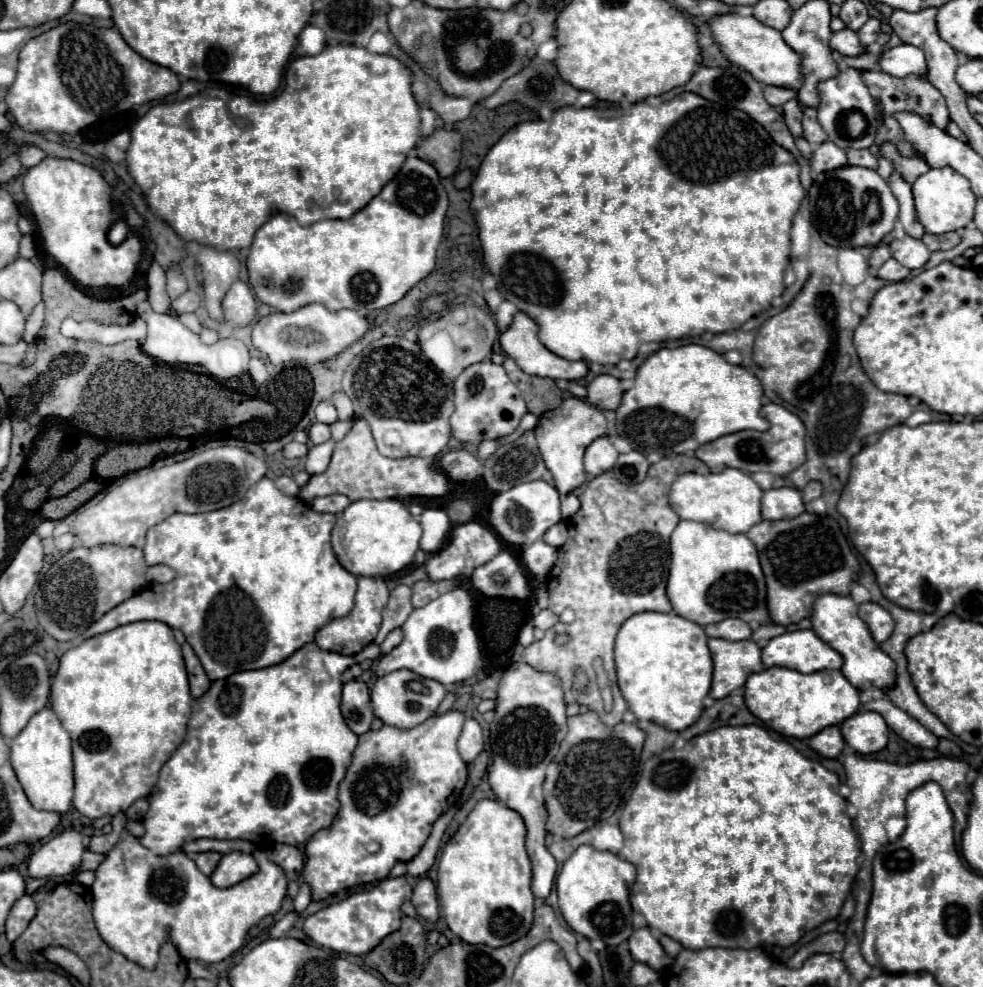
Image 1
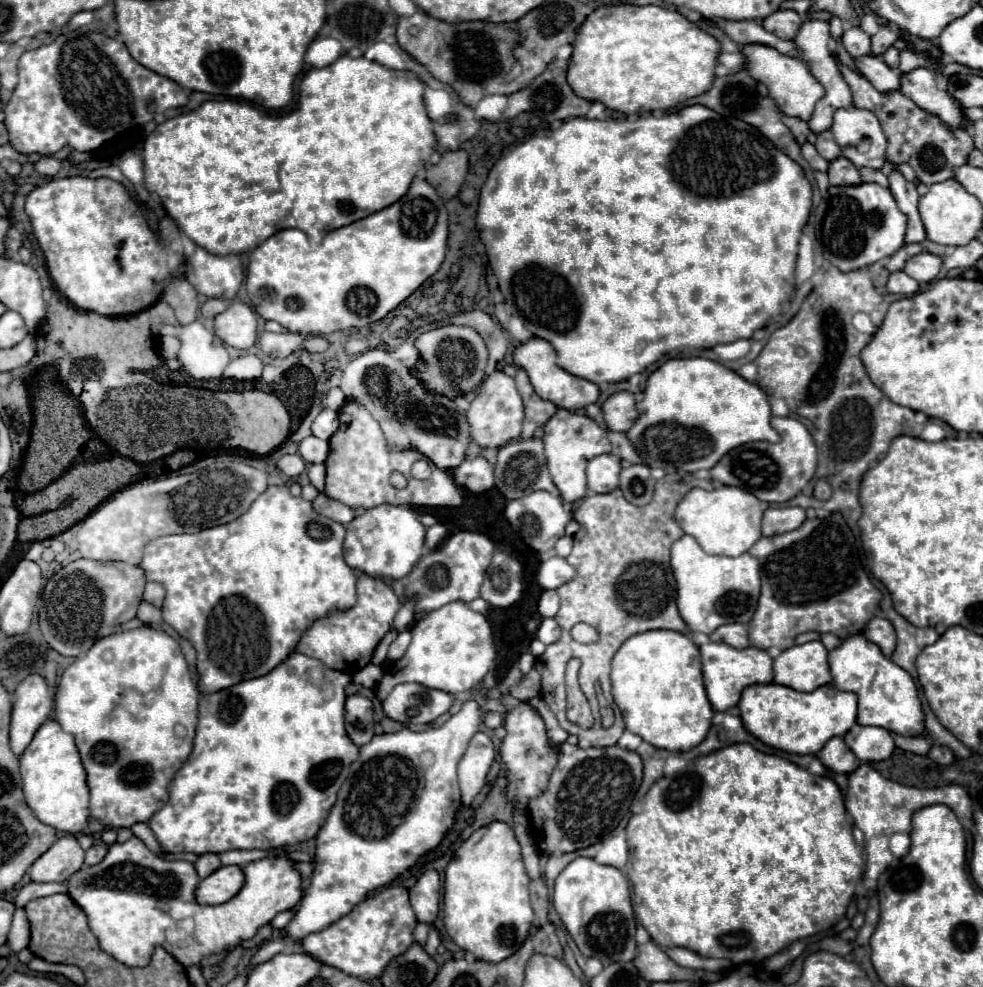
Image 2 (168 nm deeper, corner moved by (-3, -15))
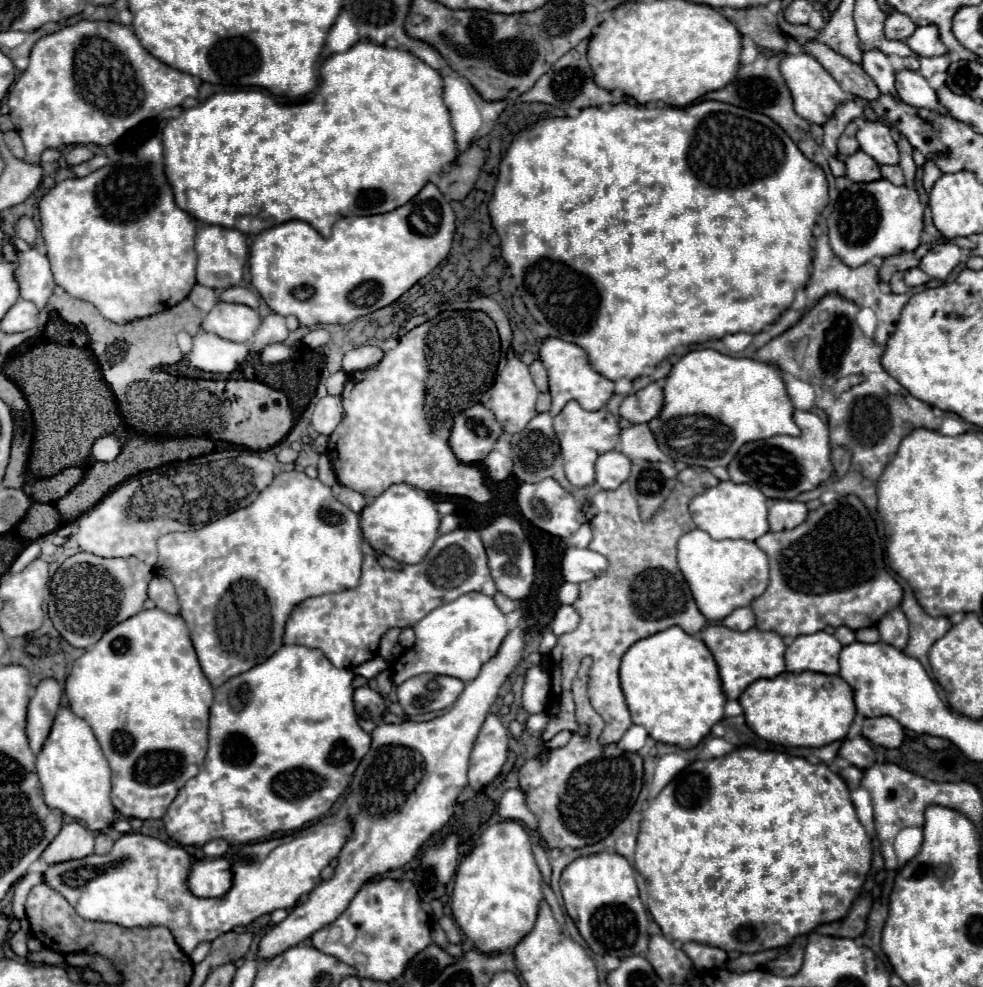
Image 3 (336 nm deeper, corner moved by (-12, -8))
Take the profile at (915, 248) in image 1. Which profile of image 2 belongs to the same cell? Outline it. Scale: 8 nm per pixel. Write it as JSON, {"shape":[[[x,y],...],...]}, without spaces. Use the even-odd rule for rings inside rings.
{"shape":[[[919,253],[915,257],[911,257],[905,265],[905,273],[911,275],[915,281],[919,283],[929,283],[933,281],[939,271],[941,271],[941,265],[943,265],[943,259],[939,255],[933,255],[933,253]]]}

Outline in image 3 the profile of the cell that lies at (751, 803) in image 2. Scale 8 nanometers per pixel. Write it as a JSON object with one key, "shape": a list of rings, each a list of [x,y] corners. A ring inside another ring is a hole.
{"shape":[[[742,746],[720,758],[692,762],[658,796],[650,798],[648,806],[644,810],[637,810],[637,801],[635,804],[626,819],[616,825],[604,839],[610,840],[610,846],[606,846],[600,852],[618,853],[627,858],[638,870],[638,874],[646,882],[646,906],[648,906],[654,922],[660,926],[662,934],[670,940],[700,942],[700,944],[722,948],[726,952],[736,950],[742,954],[754,954],[754,952],[762,952],[762,950],[770,950],[770,948],[782,948],[782,946],[790,944],[796,936],[810,934],[820,924],[842,920],[848,914],[854,900],[858,898],[858,892],[860,892],[862,884],[866,882],[866,874],[870,870],[872,846],[870,846],[864,826],[860,824],[860,820],[856,816],[856,808],[850,800],[850,790],[848,790],[846,782],[836,772],[832,772],[825,763],[812,764],[805,758],[784,752],[770,752],[770,750],[758,750],[754,746]],[[634,814],[640,814],[636,832],[632,830]]]}

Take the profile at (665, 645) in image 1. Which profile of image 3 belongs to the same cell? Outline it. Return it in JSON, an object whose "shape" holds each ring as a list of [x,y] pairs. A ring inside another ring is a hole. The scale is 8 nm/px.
{"shape":[[[680,626],[634,642],[622,656],[620,684],[632,722],[644,726],[658,742],[694,748],[710,734],[710,728],[724,718],[726,696],[714,656],[702,640],[686,634]]]}

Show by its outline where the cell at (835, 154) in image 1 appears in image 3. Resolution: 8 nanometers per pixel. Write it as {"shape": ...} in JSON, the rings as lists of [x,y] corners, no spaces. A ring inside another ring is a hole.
{"shape":[[[862,150],[848,156],[844,160],[844,164],[846,164],[846,178],[850,178],[852,182],[872,182],[872,180],[882,178],[880,176],[880,166],[876,164],[876,160],[872,160]]]}

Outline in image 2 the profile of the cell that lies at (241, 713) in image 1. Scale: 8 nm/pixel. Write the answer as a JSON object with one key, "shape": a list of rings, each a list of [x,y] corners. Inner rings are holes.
{"shape":[[[291,653],[283,663],[279,663],[279,667],[271,669],[263,677],[247,679],[243,683],[237,683],[235,687],[211,695],[203,695],[199,701],[199,723],[197,723],[193,753],[169,785],[169,801],[149,821],[149,827],[153,829],[159,843],[163,845],[163,851],[171,851],[171,853],[185,851],[185,853],[203,855],[203,853],[223,853],[231,849],[279,849],[279,847],[293,847],[301,841],[315,837],[321,825],[325,823],[329,809],[335,803],[339,787],[347,779],[349,765],[359,757],[359,747],[355,747],[355,743],[351,743],[351,739],[345,733],[345,685],[349,681],[351,677],[343,671],[325,669],[325,665],[319,663],[317,659],[305,657],[301,653]]]}

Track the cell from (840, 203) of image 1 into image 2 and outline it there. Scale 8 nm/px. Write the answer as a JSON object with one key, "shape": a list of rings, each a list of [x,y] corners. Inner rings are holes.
{"shape":[[[877,183],[851,187],[829,187],[827,199],[817,207],[815,233],[823,247],[823,257],[839,271],[869,267],[905,245],[907,217],[899,211],[889,189]]]}

